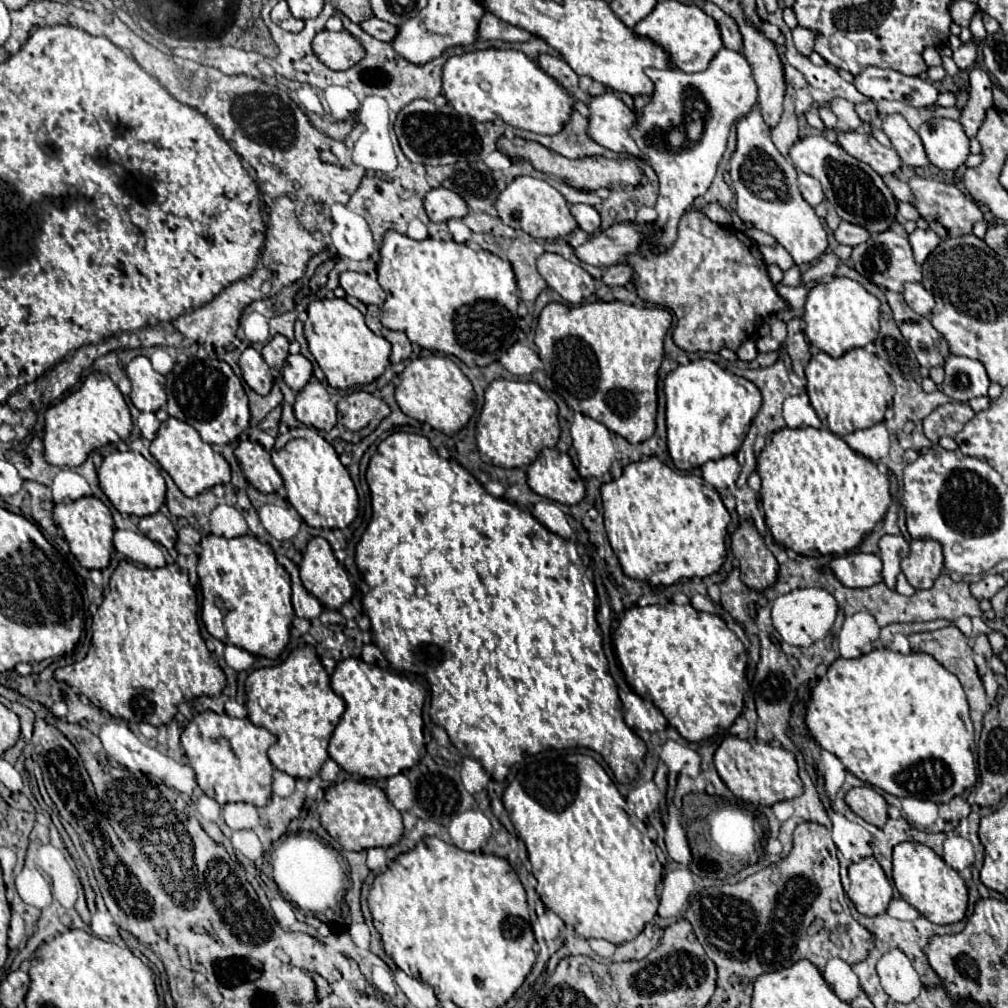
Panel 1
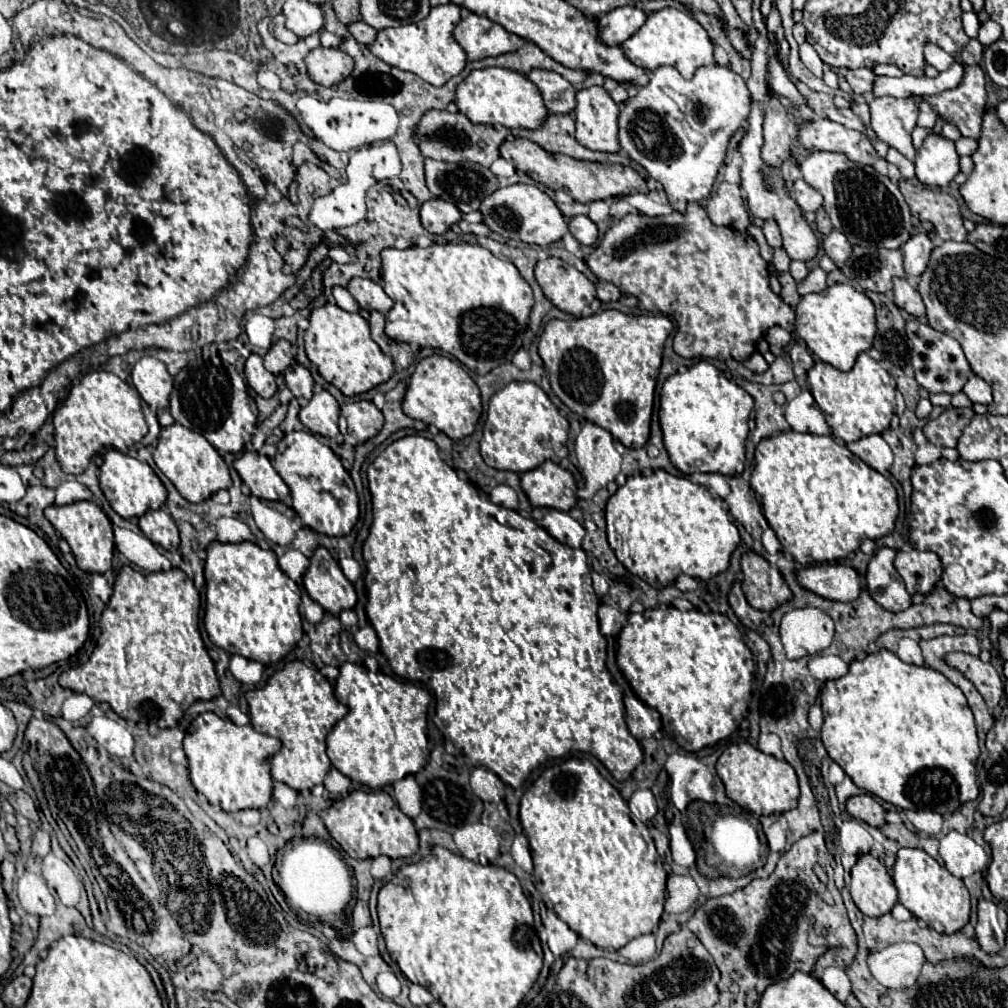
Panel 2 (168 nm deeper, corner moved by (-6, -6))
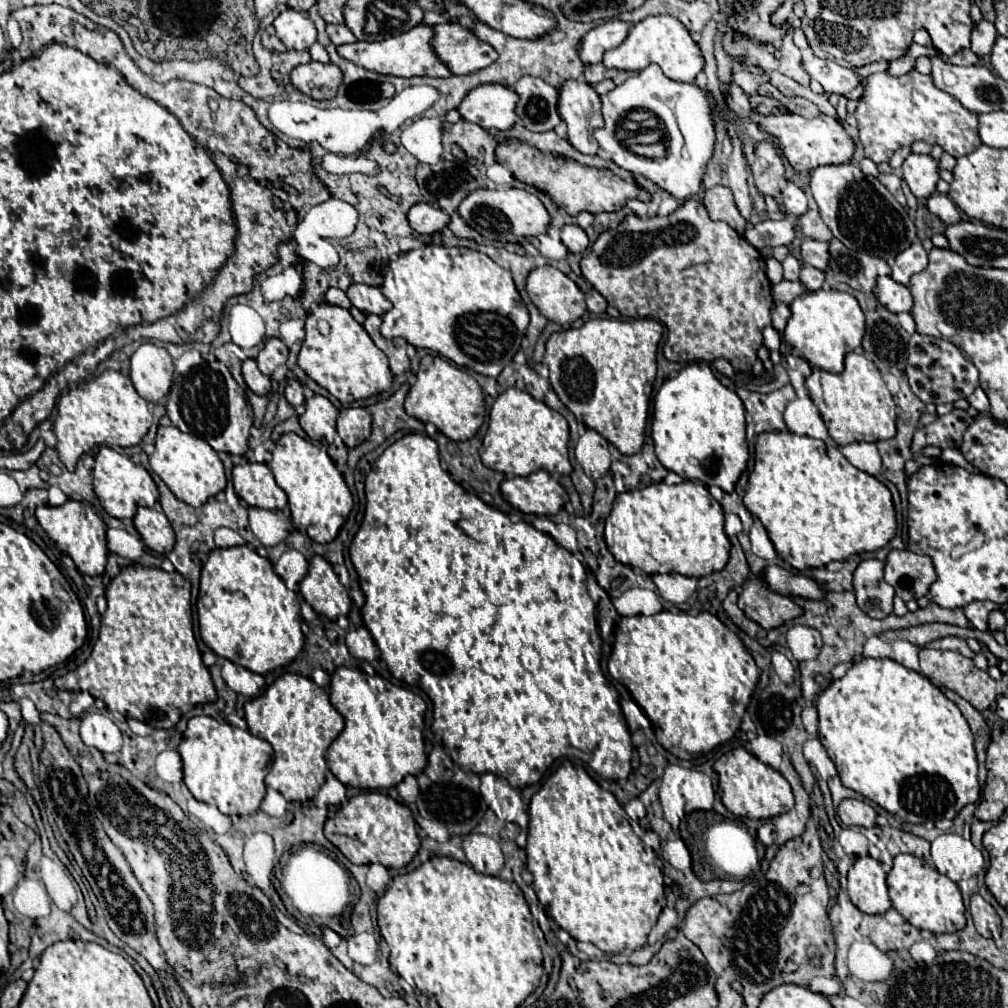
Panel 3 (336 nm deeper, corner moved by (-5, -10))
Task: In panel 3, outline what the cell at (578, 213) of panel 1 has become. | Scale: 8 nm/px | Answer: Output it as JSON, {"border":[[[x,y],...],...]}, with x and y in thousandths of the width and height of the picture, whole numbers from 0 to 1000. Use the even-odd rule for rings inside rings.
{"border":[[[560,223],[558,225],[558,241],[562,243],[562,247],[565,251],[579,251],[585,243],[579,227],[575,227],[573,223]]]}

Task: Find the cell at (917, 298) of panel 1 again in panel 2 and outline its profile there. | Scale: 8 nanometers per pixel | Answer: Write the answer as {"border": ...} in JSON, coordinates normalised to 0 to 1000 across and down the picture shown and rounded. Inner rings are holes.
{"border":[[[886,277],[888,283],[888,301],[890,305],[898,307],[902,313],[908,314],[918,314],[918,301],[914,297],[914,291],[910,285],[900,281],[898,277]]]}

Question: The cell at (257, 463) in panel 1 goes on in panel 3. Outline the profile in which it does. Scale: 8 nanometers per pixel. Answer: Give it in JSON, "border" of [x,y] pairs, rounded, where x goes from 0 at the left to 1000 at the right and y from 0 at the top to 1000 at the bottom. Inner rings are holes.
{"border":[[[262,459],[234,461],[230,467],[230,481],[238,495],[248,503],[282,505],[284,489],[274,481],[270,467]]]}

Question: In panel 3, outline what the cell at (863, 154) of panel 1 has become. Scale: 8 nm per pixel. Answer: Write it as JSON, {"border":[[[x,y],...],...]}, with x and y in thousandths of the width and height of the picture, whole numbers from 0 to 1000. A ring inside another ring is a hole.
{"border":[[[744,110],[742,116],[746,122],[756,126],[758,132],[768,136],[768,140],[774,148],[774,154],[788,166],[790,172],[804,172],[806,168],[810,168],[813,164],[833,164],[833,162],[841,162],[845,158],[847,142],[839,134],[837,126],[833,122],[829,122],[827,116],[813,112],[806,118],[800,118],[790,112],[782,112],[782,110],[768,112],[768,114],[756,114],[756,112]]]}

